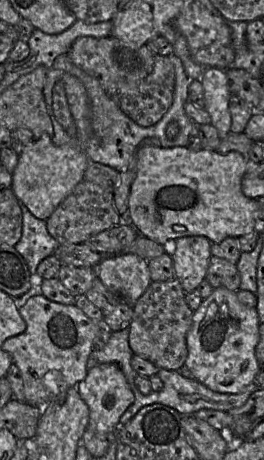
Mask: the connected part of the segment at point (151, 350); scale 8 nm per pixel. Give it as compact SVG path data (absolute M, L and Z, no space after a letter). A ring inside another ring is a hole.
M178 279L152 281L133 306L129 326L129 344L134 354L152 362L159 369L180 370L188 356L186 335L192 326L193 311L185 301L185 291Z

